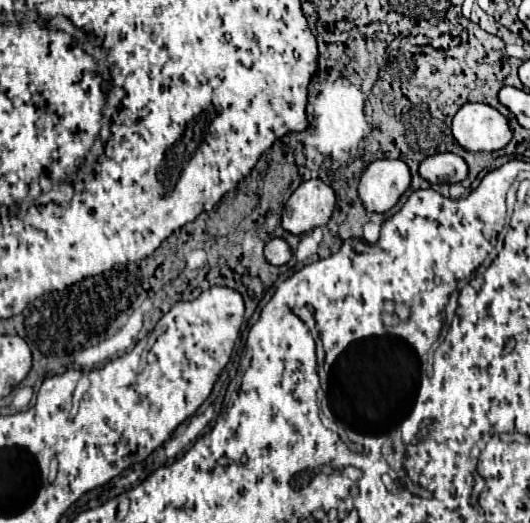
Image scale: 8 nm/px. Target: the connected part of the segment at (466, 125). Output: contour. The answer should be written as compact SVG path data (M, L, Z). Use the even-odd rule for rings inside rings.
M465 103L453 117L453 137L465 151L489 153L503 149L513 133L507 119L491 105Z

